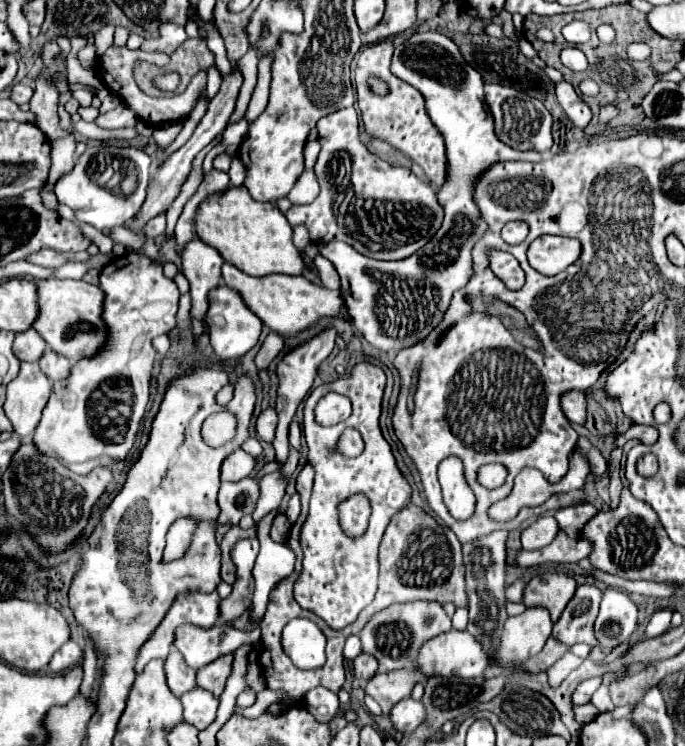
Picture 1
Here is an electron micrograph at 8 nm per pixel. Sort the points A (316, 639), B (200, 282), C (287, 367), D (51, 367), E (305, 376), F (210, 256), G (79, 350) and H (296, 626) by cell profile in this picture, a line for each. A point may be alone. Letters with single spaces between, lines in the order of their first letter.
A H
B F
C E
D
G

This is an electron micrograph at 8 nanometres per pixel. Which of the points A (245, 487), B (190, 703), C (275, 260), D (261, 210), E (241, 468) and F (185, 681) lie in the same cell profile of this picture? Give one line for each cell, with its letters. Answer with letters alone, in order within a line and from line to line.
A
B
C D
E
F

